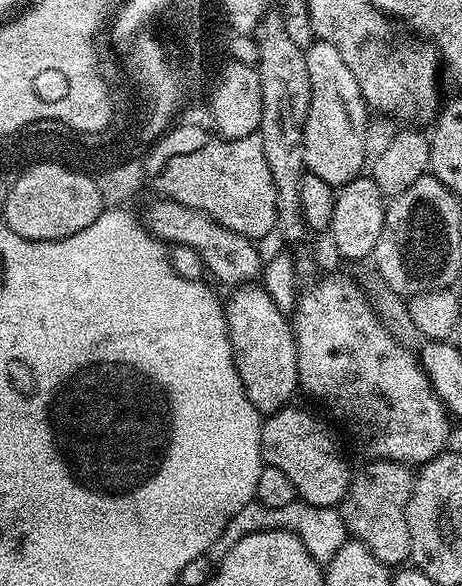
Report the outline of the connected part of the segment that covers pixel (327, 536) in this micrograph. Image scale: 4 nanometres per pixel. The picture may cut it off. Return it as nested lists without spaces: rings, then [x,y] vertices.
[[[253,499],[230,519],[223,529],[222,535],[211,545],[209,552],[216,557],[224,556],[234,543],[239,539],[244,539],[246,535],[274,529],[289,530],[291,533],[298,535],[311,557],[321,565],[327,565],[330,559],[338,553],[339,548],[348,540],[344,520],[337,508],[314,507],[313,504],[308,504],[299,499],[291,501],[285,507],[268,508],[260,501]]]

